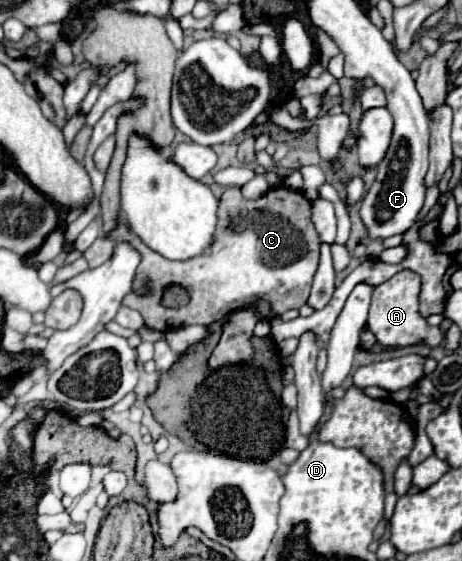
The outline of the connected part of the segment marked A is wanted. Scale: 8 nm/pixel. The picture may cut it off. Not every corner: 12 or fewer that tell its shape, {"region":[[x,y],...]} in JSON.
{"region":[[420,275],[374,287],[368,325],[378,343],[440,347],[444,333],[418,313]]}

